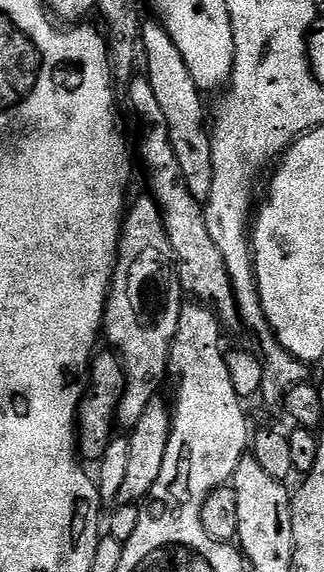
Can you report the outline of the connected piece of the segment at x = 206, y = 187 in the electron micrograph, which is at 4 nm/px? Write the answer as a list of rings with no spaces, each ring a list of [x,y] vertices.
[[[157,20],[144,21],[139,31],[141,58],[147,61],[145,77],[157,95],[157,104],[161,104],[161,113],[165,124],[169,126],[169,140],[173,144],[173,156],[177,156],[177,165],[181,167],[181,176],[185,176],[185,188],[193,192],[197,201],[206,203],[213,192],[213,148],[209,129],[209,110],[203,107],[204,95],[193,84],[193,75],[177,48],[173,36]]]

